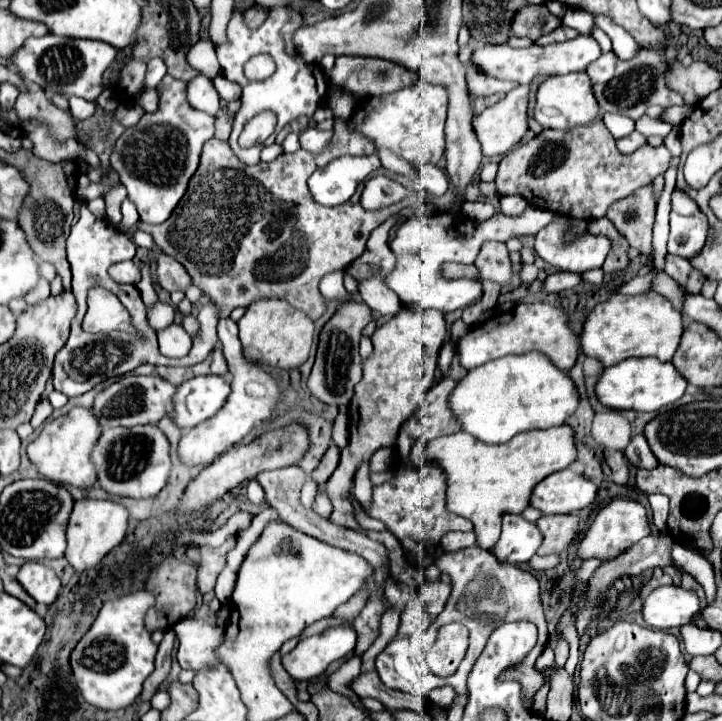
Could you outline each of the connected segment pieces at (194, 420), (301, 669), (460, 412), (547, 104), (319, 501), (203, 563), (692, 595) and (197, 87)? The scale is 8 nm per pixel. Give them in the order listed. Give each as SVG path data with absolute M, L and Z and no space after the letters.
M197 376L183 382L175 396L175 424L179 428L193 428L217 414L231 394L227 376Z
M333 626L325 632L305 638L283 658L283 666L295 680L311 680L321 676L327 666L355 650L355 630L349 626Z
M527 352L519 356L507 356L507 358L495 358L487 362L487 366L479 366L475 370L469 370L463 382L453 390L451 408L455 416L463 422L463 430L473 434L475 438L487 442L487 444L503 444L509 442L515 434L523 430L533 428L551 428L565 424L565 420L577 410L579 406L579 392L573 382L573 378L559 370L543 352Z
M585 72L551 76L539 86L537 104L535 104L535 120L543 128L571 130L575 126L587 126L597 118L601 118L601 108L595 100L591 80Z
M317 494L317 496L315 496L315 502L313 502L313 512L317 512L317 514L323 516L323 518L329 518L331 512L333 512L331 500L329 500L327 496L323 496L323 494Z
M229 536L221 546L213 548L213 546L197 546L189 550L189 558L199 566L199 574L197 574L197 588L201 594L213 592L215 582L219 572L225 568L225 558L227 552L233 550L237 544L235 536Z
M659 586L643 602L645 624L669 630L693 622L693 616L699 612L699 596L695 590L683 586Z
M207 76L193 78L187 84L187 102L195 110L203 110L211 116L215 116L219 110L219 96L217 96L217 92L215 92L215 88Z

